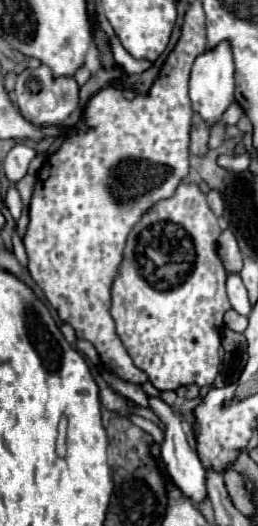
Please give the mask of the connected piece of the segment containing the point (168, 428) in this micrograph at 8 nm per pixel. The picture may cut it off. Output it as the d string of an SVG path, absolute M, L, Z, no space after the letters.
M150 397L150 407L152 411L158 415L158 419L162 421L164 425L164 441L160 445L160 457L162 457L162 463L170 475L170 479L178 485L178 489L192 501L202 501L206 497L206 485L204 485L204 469L202 469L202 463L198 459L198 455L190 449L188 441L186 441L186 435L184 435L184 429L182 429L182 421L180 417L172 411L172 407L168 407L166 403L162 403L158 397Z

